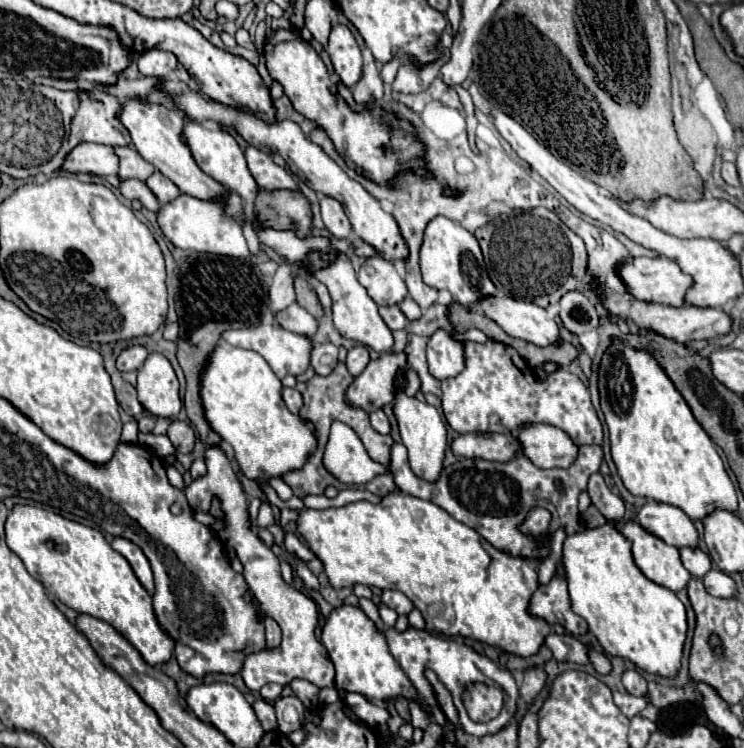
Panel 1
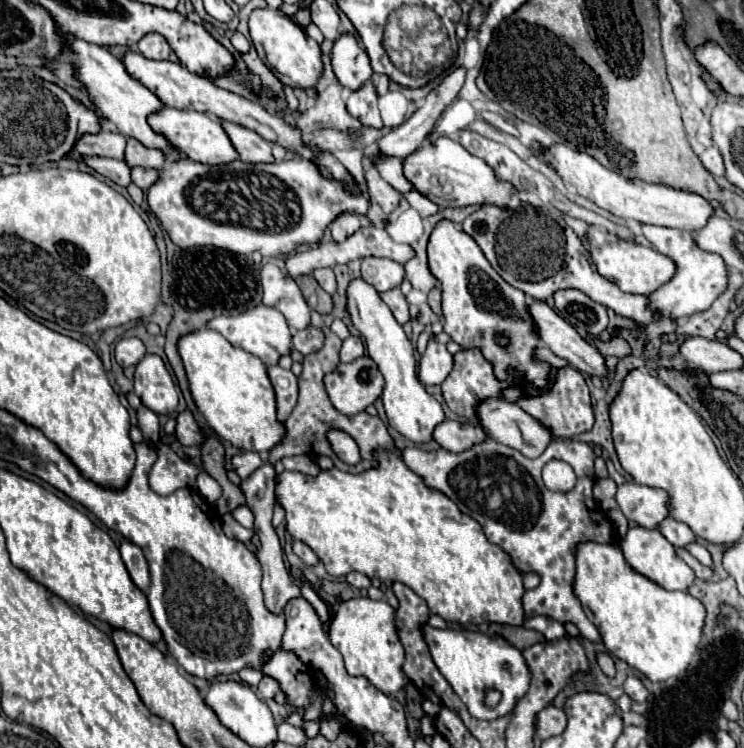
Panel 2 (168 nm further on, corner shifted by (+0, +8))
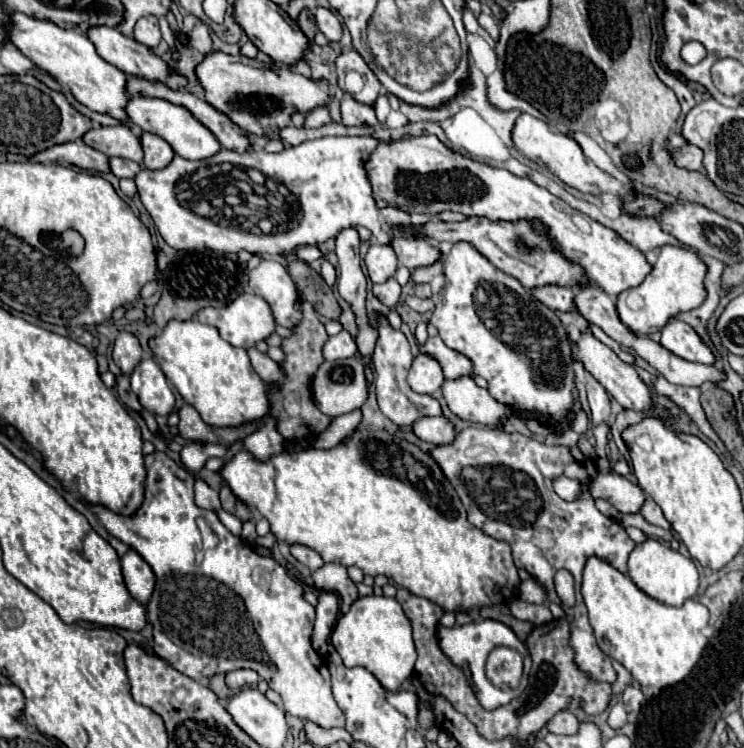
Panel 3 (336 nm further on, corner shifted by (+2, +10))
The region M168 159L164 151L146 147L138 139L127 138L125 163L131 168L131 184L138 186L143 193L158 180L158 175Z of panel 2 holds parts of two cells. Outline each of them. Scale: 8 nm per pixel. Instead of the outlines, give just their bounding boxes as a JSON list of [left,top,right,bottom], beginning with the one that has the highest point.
[[125,137,167,170],[130,167,161,193]]

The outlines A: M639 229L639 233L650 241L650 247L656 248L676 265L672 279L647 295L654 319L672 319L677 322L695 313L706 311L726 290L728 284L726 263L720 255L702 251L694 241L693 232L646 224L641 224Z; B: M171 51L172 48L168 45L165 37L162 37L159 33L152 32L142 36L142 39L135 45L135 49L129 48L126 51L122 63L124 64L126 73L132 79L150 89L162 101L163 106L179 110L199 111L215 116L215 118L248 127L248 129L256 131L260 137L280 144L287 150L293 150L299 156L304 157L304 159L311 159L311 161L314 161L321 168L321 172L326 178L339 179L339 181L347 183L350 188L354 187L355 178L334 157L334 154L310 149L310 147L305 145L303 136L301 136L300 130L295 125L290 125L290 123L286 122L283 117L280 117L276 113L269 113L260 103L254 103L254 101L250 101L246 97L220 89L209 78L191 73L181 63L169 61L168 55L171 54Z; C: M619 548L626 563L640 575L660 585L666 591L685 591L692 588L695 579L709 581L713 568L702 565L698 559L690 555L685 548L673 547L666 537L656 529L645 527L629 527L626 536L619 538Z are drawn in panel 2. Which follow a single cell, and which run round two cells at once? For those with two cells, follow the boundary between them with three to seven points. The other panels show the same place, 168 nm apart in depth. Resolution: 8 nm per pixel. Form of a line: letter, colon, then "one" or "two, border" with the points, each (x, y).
A: one
B: two, border (135, 49), (148, 58), (167, 60)
C: two, border (675, 548), (675, 552), (697, 577)

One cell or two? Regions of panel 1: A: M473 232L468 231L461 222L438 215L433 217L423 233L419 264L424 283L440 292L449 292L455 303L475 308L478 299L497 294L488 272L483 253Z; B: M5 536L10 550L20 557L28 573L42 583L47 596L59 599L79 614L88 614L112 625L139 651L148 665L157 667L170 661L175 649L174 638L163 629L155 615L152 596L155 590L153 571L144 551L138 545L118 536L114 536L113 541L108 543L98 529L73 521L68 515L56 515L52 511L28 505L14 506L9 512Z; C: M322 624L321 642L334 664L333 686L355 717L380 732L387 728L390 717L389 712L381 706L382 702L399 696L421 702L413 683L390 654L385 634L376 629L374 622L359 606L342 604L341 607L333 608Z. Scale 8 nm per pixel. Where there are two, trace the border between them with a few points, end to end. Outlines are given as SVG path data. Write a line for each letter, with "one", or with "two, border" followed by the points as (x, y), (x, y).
A: one
B: two, border (111, 543), (110, 545), (127, 561), (137, 580), (151, 595)
C: two, border (339, 692), (359, 692), (372, 701), (380, 703)

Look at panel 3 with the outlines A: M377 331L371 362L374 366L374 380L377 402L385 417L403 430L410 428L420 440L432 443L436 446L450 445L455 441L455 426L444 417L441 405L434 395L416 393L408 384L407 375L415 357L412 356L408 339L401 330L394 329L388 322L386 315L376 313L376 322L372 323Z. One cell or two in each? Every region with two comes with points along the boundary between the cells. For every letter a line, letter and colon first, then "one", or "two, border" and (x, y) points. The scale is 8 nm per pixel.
A: two, border (442, 415), (422, 416), (412, 428)

